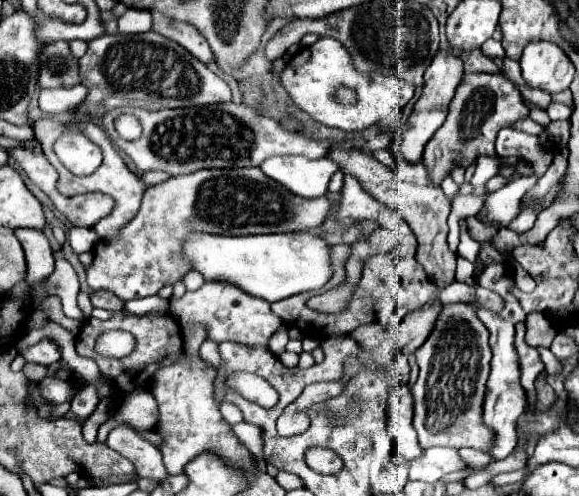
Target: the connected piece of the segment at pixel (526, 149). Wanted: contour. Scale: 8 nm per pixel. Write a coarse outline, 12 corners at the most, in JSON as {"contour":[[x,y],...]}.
{"contour":[[502,129],[496,149],[520,155],[542,177],[554,155],[538,137]]}

